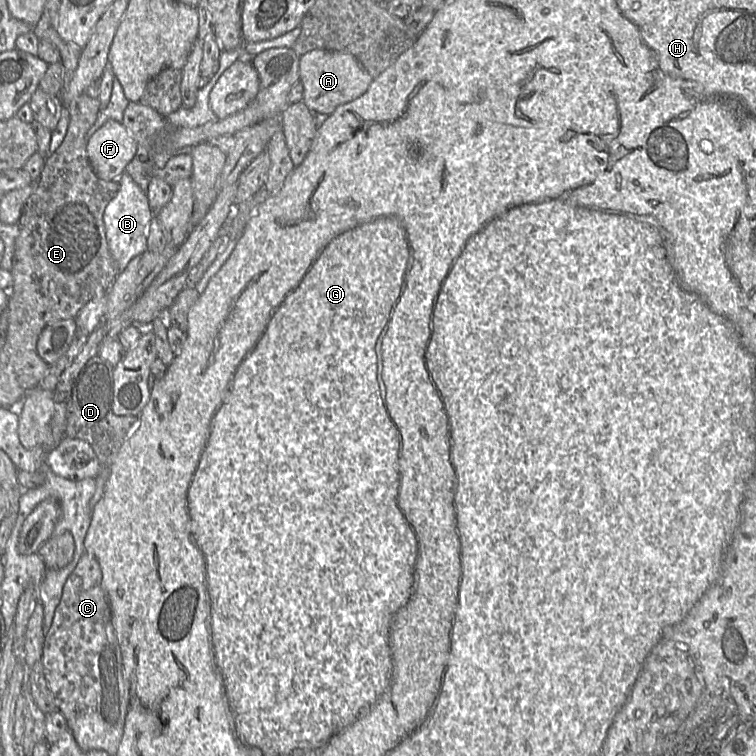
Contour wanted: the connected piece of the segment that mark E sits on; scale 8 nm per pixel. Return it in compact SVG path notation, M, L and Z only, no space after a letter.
M99 81L90 84L68 106L69 124L58 149L46 158L44 169L36 181L35 190L28 198L18 222L19 235L15 240L13 286L9 291L8 329L4 349L8 354L19 385L27 393L39 387L49 371L37 353L38 338L43 329L56 321L74 319L93 298L111 292L119 274L106 238L103 214L105 207L119 190L120 180L105 181L94 172L87 155L87 131L95 122L99 106Z

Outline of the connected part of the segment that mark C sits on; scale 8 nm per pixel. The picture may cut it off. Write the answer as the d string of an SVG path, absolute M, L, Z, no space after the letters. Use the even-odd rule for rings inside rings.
M84 552L63 586L51 627L44 637L42 663L56 705L65 716L68 728L79 747L83 750L103 750L114 755L124 732L130 702L130 684L124 674L110 605L101 581L102 573L98 561L92 554Z

